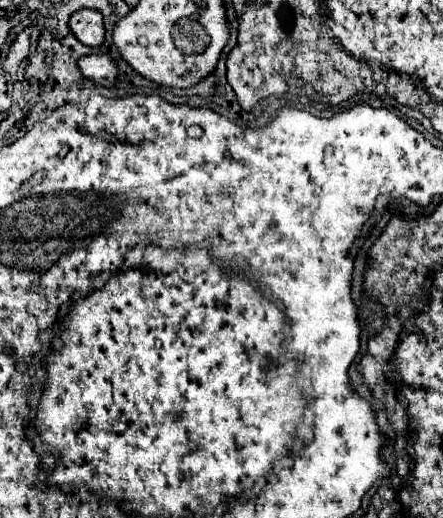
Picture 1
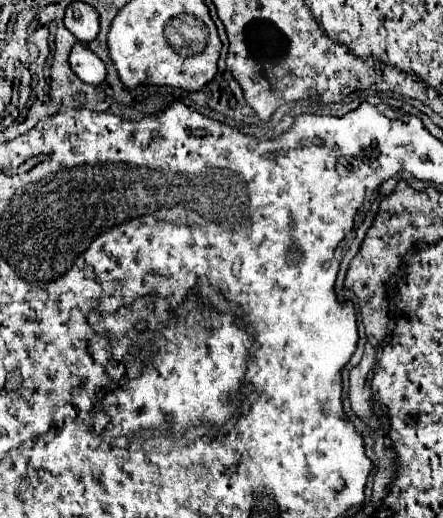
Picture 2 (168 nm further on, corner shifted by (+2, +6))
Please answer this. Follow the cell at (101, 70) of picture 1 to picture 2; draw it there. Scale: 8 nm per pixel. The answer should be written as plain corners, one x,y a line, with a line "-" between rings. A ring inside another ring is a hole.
76,43
72,47
70,67
84,83
90,83
90,85
100,85
106,77
106,67
102,59
96,53
92,53
84,43

